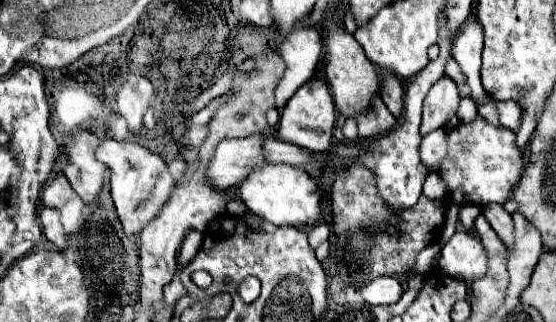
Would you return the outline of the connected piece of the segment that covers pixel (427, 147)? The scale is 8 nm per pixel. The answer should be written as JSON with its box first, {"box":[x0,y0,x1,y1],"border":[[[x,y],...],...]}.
{"box":[419,128,447,172],"border":[[[439,128],[431,134],[427,134],[419,146],[421,162],[429,172],[435,172],[439,162],[447,156],[447,130]]]}

